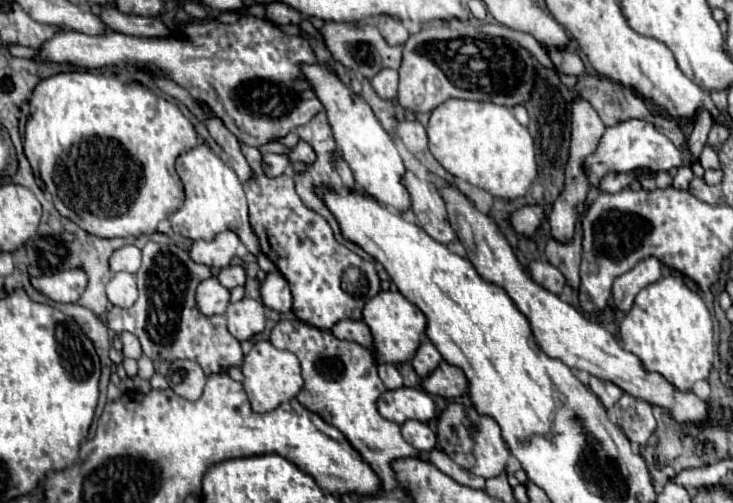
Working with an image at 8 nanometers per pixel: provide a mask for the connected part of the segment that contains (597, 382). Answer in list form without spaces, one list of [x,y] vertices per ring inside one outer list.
[[[591,377],[589,389],[591,389],[591,391],[597,395],[597,399],[605,405],[605,409],[611,409],[611,407],[619,401],[619,397],[623,395],[623,391],[621,391],[617,385],[613,385],[613,383],[609,383],[609,381],[603,381],[603,379],[597,379],[597,377]]]

